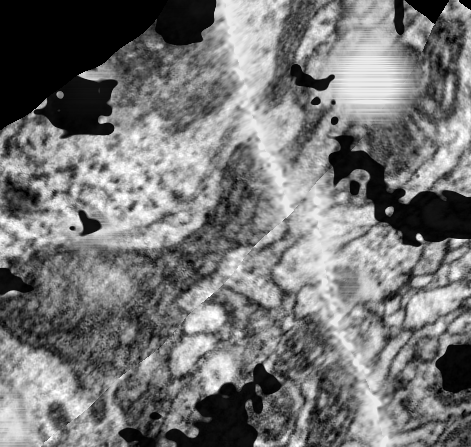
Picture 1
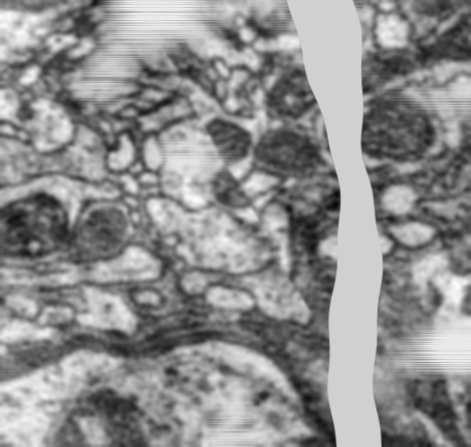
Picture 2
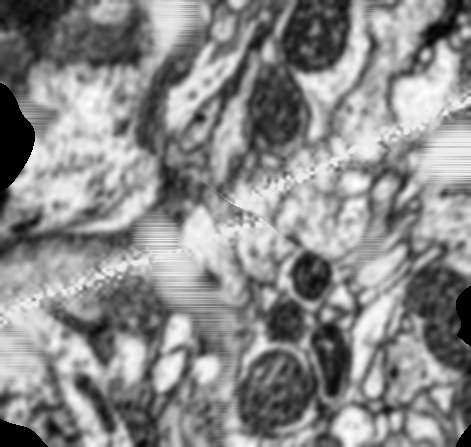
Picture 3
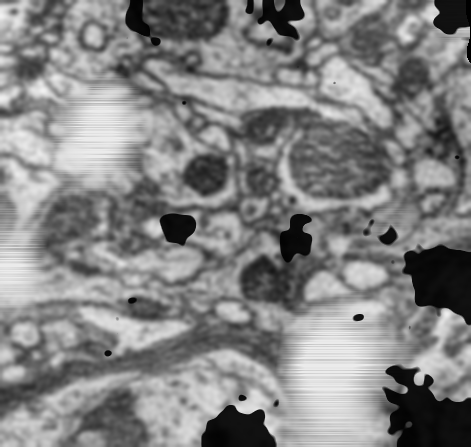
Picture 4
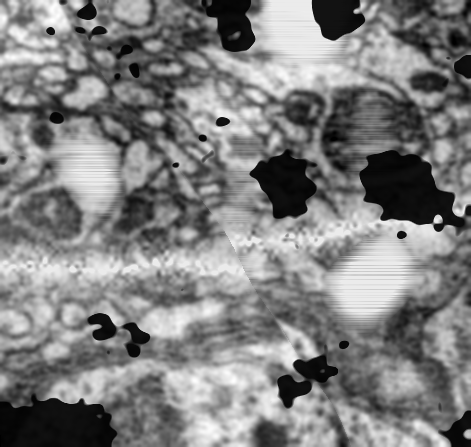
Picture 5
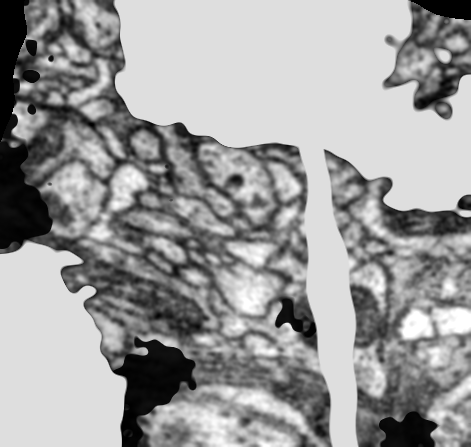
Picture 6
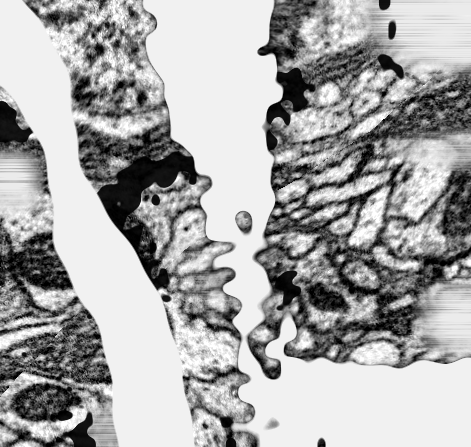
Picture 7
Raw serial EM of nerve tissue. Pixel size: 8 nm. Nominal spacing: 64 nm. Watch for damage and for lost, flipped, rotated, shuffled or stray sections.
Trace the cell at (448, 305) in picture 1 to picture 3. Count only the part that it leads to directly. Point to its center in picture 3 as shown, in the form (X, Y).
(369, 329)

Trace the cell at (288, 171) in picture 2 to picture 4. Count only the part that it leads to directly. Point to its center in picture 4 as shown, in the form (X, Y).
(258, 177)

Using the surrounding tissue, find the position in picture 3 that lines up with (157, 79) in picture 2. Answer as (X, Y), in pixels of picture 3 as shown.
(421, 209)

